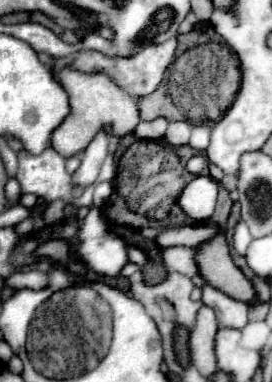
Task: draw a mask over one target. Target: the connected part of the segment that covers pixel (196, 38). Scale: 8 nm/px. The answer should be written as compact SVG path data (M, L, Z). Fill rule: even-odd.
M199 23L193 31L185 33L185 35L179 35L179 49L191 49L195 45L201 45L201 43L223 43L223 39L215 33L213 25L211 23Z

